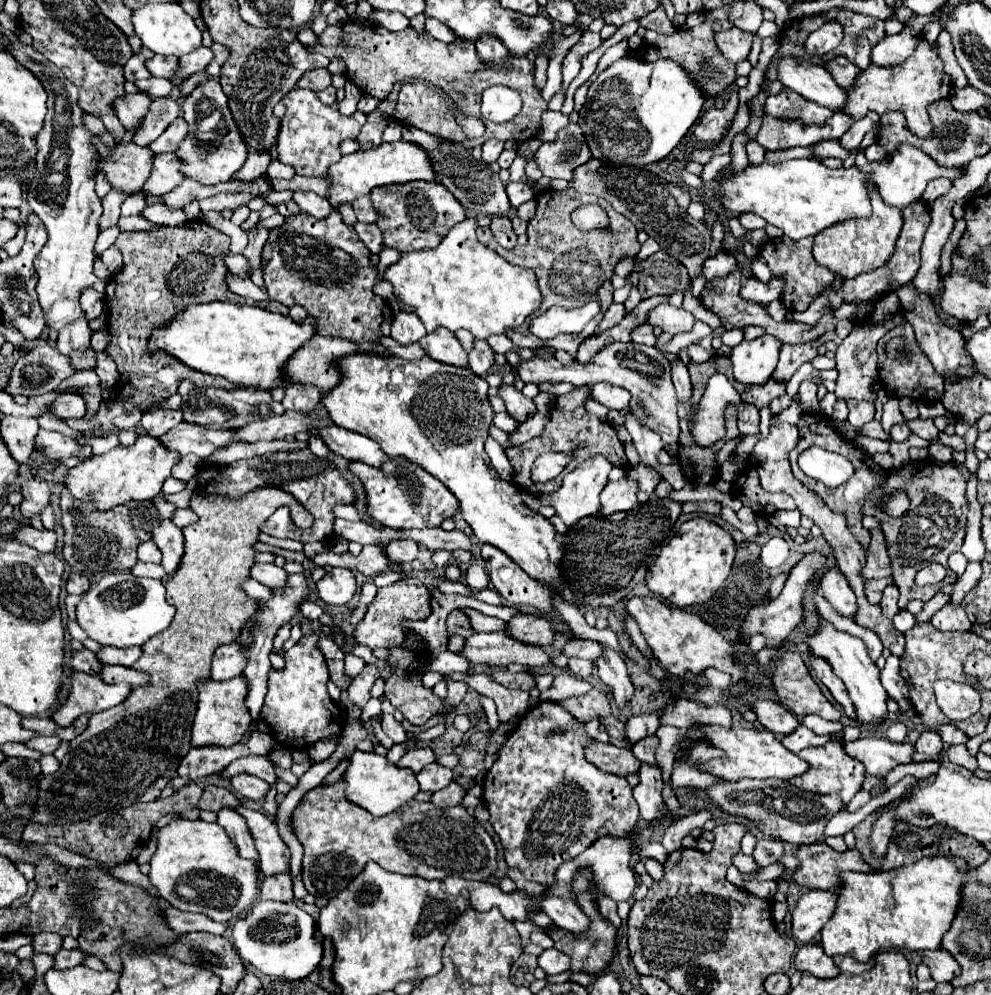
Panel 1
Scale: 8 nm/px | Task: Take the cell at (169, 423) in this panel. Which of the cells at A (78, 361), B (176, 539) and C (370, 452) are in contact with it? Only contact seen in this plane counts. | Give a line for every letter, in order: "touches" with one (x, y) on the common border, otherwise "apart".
A: apart
B: apart
C: apart

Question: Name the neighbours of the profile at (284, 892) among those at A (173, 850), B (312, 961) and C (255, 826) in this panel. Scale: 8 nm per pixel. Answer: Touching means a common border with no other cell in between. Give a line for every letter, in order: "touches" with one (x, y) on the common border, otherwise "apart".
A: touches (259, 887)
B: touches (275, 901)
C: touches (275, 875)

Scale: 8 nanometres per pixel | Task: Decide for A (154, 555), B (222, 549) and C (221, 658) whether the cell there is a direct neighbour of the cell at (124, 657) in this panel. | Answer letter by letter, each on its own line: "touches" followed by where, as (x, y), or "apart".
A: apart
B: touches (139, 657)
C: apart

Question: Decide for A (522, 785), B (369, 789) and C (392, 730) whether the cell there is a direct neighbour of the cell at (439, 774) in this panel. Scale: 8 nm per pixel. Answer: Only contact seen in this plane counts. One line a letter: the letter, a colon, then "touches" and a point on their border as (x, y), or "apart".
A: apart
B: touches (418, 782)
C: apart

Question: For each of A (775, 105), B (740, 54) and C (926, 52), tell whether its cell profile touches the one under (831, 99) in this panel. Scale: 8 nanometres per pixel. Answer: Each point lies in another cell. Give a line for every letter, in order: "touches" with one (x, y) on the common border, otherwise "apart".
A: touches (809, 99)
B: apart
C: touches (847, 99)

